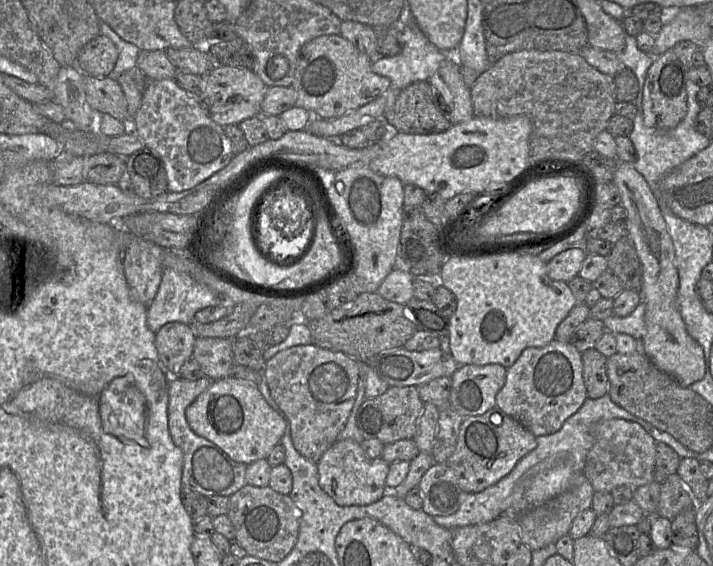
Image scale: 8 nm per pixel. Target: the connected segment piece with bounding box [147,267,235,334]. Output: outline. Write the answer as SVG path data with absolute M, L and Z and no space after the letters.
M163 267L163 274L159 289L147 310L147 325L153 333L157 333L162 326L169 322L179 322L190 325L195 314L210 306L233 308L235 303L219 290L212 290L207 286L195 283L188 274L175 269Z

